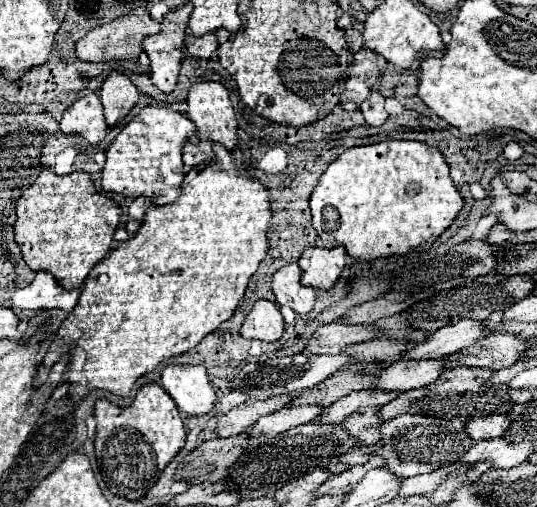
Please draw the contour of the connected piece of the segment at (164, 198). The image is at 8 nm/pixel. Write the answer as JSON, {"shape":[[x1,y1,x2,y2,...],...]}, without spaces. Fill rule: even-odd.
{"shape":[[145,107,107,149,107,163,101,173,101,187,125,197,147,197,153,205,167,205,181,195,185,165,181,161,185,141,195,141,197,127,187,115,169,107]]}

